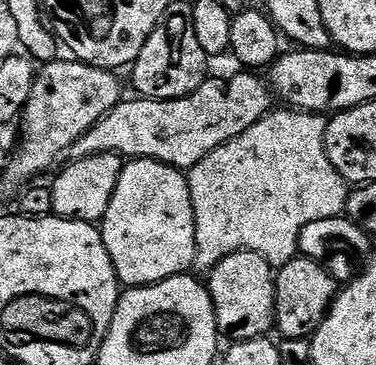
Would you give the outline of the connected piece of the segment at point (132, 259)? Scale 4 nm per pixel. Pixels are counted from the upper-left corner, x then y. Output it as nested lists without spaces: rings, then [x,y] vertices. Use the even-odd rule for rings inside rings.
[[[135,159],[126,162],[121,169],[119,185],[115,185],[115,193],[111,197],[111,205],[107,205],[107,213],[99,224],[99,230],[103,237],[103,245],[107,245],[107,253],[113,262],[113,268],[117,274],[118,284],[130,287],[150,287],[153,283],[158,283],[164,279],[170,279],[176,275],[184,275],[194,266],[197,257],[197,242],[195,241],[195,209],[191,201],[191,189],[189,180],[184,170],[168,167],[166,163],[160,163],[154,159]]]

